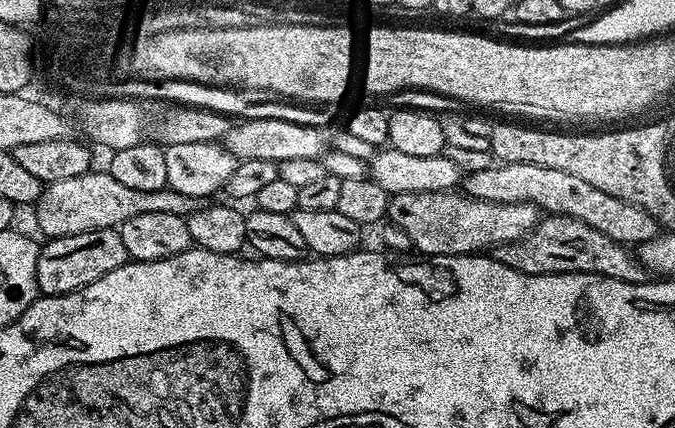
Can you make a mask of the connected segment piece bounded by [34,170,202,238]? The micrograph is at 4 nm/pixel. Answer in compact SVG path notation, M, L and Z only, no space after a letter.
M93 170L80 174L78 178L62 178L62 182L47 185L34 205L36 224L45 232L45 237L86 234L90 230L119 229L126 218L137 214L178 214L188 217L191 212L198 212L202 201L193 196L178 194L166 187L157 192L133 190L130 186L118 182L106 170Z

